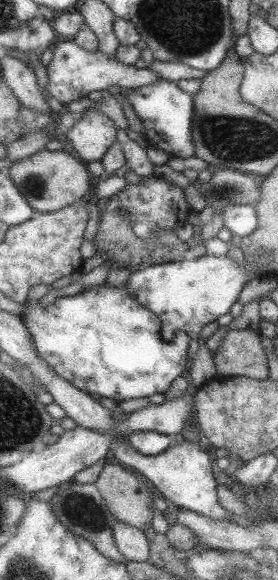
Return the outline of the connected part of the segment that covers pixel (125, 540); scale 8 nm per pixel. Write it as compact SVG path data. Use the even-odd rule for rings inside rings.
M115 520L112 526L112 533L114 534L114 542L118 546L120 553L124 554L127 560L135 562L150 561L150 542L148 542L146 534L143 529L132 527L128 523Z

